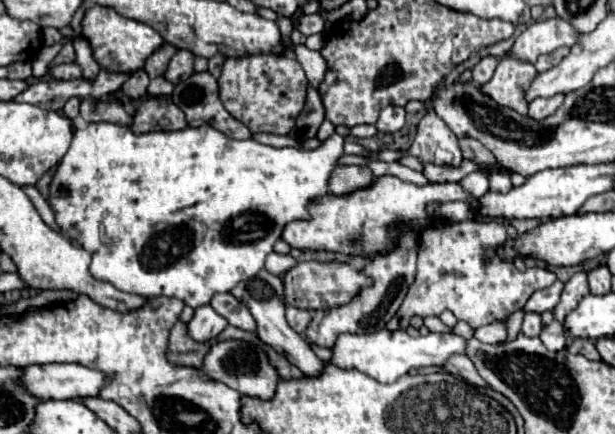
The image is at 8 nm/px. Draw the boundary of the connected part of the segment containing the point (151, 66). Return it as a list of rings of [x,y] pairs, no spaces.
[[[165,42],[157,52],[153,52],[153,54],[147,58],[145,66],[143,66],[143,70],[149,74],[149,78],[163,76],[165,70],[167,70],[167,64],[169,64],[169,60],[173,58],[175,52],[177,52],[177,48],[175,48],[175,46],[169,46],[169,42]]]

